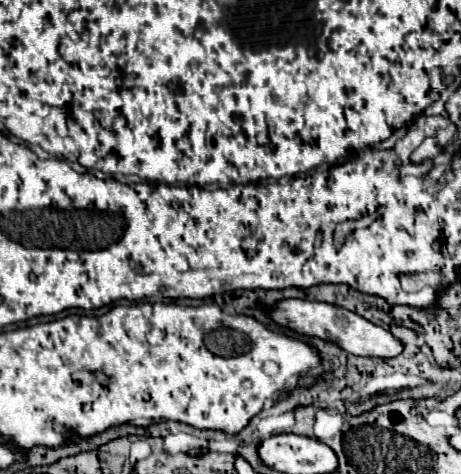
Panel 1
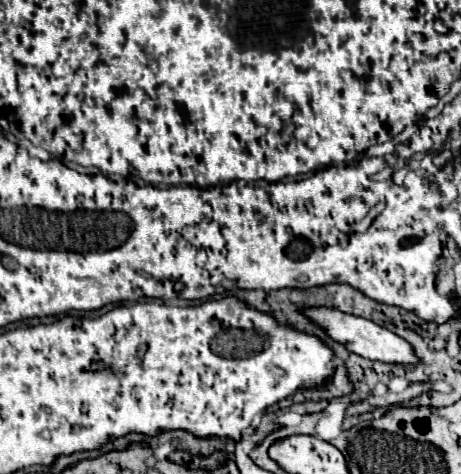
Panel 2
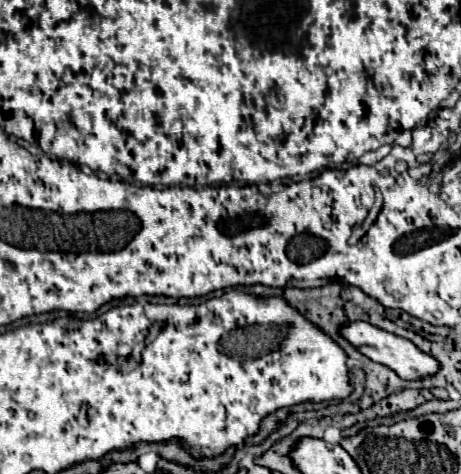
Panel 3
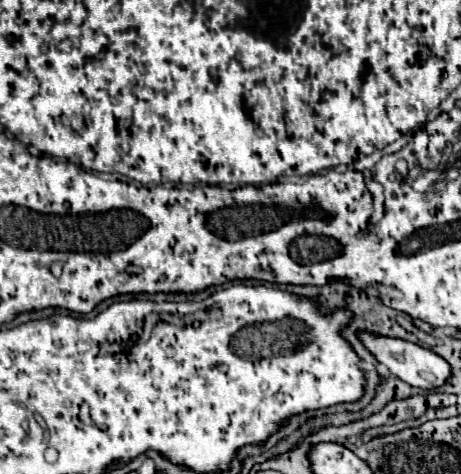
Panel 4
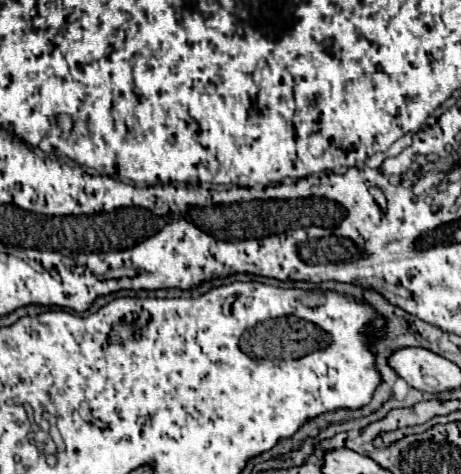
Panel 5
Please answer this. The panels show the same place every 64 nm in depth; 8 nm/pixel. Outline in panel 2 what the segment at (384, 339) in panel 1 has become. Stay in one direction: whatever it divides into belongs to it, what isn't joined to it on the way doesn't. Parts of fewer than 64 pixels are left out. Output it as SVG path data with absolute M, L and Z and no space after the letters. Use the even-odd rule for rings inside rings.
M310 308L310 310L306 310L306 316L312 318L316 324L320 324L336 342L344 344L350 352L354 352L362 358L368 358L374 362L396 364L396 366L416 366L420 362L418 356L414 354L414 348L404 338L400 338L398 334L394 334L394 332L390 332L390 330L386 330L366 318L344 314L334 308Z

